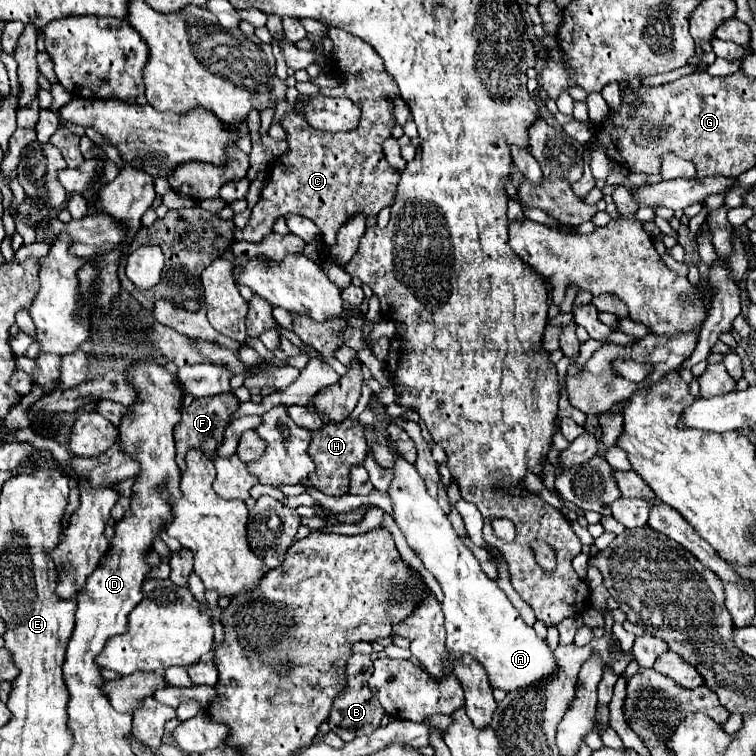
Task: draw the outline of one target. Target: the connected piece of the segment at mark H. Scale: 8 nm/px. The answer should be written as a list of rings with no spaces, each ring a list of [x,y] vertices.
[[[346,418],[340,424],[324,422],[324,426],[316,432],[310,432],[310,446],[308,454],[316,464],[314,476],[310,476],[310,482],[328,496],[344,496],[350,490],[350,470],[354,466],[360,466],[366,458],[366,438],[364,438],[364,426],[358,420]]]

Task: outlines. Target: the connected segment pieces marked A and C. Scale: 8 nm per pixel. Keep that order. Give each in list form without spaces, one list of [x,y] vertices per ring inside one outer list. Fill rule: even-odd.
[[[396,452],[392,474],[394,478],[388,488],[388,496],[392,500],[392,518],[404,534],[408,546],[422,560],[424,568],[434,574],[444,592],[442,612],[446,616],[448,632],[446,646],[454,658],[470,654],[486,668],[492,688],[502,688],[506,692],[526,688],[544,680],[546,674],[554,674],[556,658],[548,648],[548,642],[536,636],[534,628],[522,620],[498,584],[482,572],[480,562],[454,532],[438,502],[428,494],[416,466],[408,464],[402,454]]]
[[[330,28],[328,36],[336,48],[334,66],[342,74],[344,84],[338,88],[326,88],[320,92],[324,96],[350,98],[362,112],[360,124],[356,126],[356,130],[332,134],[332,132],[322,132],[322,130],[310,128],[308,122],[302,116],[298,116],[294,110],[286,112],[282,126],[288,134],[290,152],[280,156],[278,160],[274,160],[274,168],[270,168],[268,176],[266,176],[266,186],[262,188],[256,206],[252,208],[252,216],[242,230],[234,228],[234,240],[250,240],[250,242],[260,240],[272,232],[272,224],[276,222],[276,218],[280,218],[286,212],[294,212],[294,214],[306,214],[306,218],[310,218],[320,228],[322,242],[330,248],[330,246],[334,246],[334,236],[336,236],[338,228],[342,226],[342,222],[346,222],[346,218],[350,218],[350,214],[358,214],[358,210],[362,210],[366,216],[372,216],[372,214],[378,214],[384,206],[392,206],[392,202],[394,202],[394,190],[398,186],[400,172],[396,172],[384,160],[380,144],[392,134],[392,128],[396,124],[396,118],[392,114],[392,96],[398,94],[398,86],[396,86],[394,78],[386,72],[384,62],[378,56],[378,52],[374,52],[366,42],[362,42],[362,38],[358,38],[350,32],[338,30],[338,28]]]

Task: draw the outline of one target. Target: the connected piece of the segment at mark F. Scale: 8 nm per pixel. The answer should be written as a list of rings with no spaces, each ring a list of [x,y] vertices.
[[[228,392],[228,394],[216,394],[210,398],[200,398],[194,400],[188,408],[182,410],[182,420],[178,422],[178,426],[174,428],[174,440],[176,440],[176,462],[180,466],[180,470],[186,470],[186,462],[184,456],[188,452],[190,446],[198,446],[204,450],[204,454],[210,458],[218,446],[218,442],[222,442],[222,434],[224,428],[230,422],[230,414],[238,408],[238,398]]]

